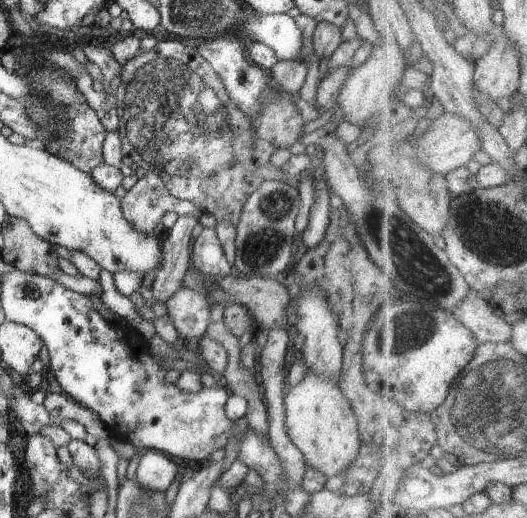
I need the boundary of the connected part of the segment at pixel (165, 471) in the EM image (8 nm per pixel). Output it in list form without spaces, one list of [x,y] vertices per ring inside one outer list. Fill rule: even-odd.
[[[157,450],[141,452],[140,458],[135,475],[137,483],[143,489],[165,492],[177,477],[178,466]]]

